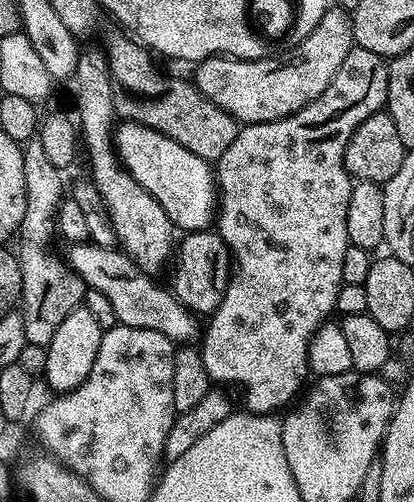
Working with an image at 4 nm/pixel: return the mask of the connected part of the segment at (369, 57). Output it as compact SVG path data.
M355 46L341 60L341 68L337 68L337 76L329 80L329 88L317 96L305 108L285 116L281 120L272 122L253 122L244 125L239 131L237 140L225 148L223 155L217 163L217 232L222 236L223 243L231 253L231 277L227 279L227 287L223 293L223 299L214 314L210 315L208 324L201 334L201 353L205 360L205 368L209 372L212 383L220 387L236 386L243 393L243 402L252 414L274 415L275 410L282 408L286 402L296 401L295 393L304 389L303 381L309 378L309 350L315 334L336 313L337 292L341 292L344 286L341 276L341 263L345 261L345 248L349 245L347 229L345 228L345 215L349 212L349 192L353 185L353 179L343 166L343 153L353 136L353 132L369 116L380 113L387 101L387 63L388 59L377 52L369 52L365 48Z

